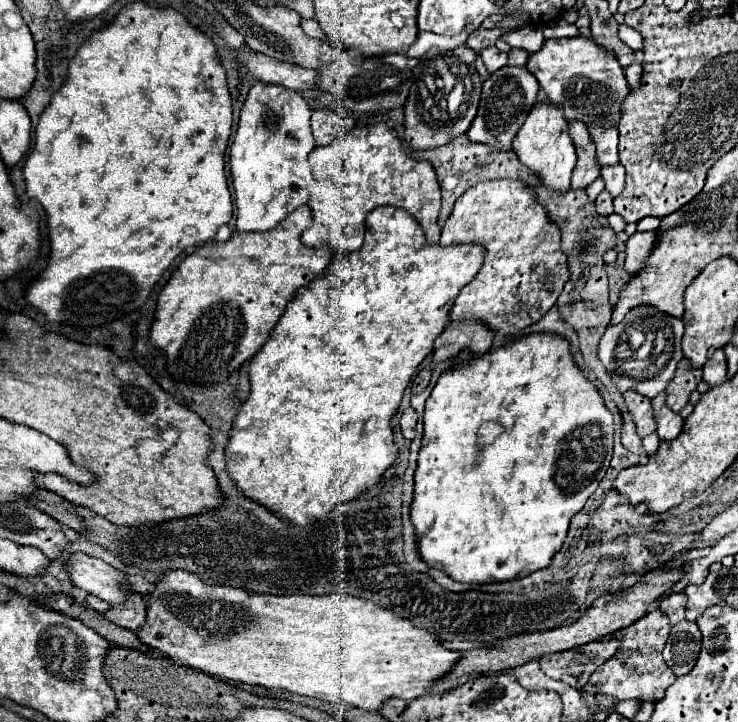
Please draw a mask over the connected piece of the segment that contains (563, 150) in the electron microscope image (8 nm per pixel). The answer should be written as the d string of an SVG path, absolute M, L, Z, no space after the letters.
M535 104L527 116L527 120L523 122L523 126L519 128L519 132L513 138L513 150L517 152L519 160L535 170L541 180L543 186L551 188L551 190L567 190L569 182L571 182L571 172L575 168L577 162L577 154L575 154L575 144L569 136L569 120L565 118L561 106L555 104Z

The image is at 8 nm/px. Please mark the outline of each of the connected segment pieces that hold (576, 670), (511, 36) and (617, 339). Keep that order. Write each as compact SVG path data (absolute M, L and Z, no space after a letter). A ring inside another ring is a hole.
M611 636L603 640L595 640L591 644L583 644L565 652L555 652L539 658L541 670L571 688L581 690L589 676L601 666L601 662L607 662L613 658L613 654L619 650L619 642Z
M525 26L521 30L515 30L515 32L507 32L503 34L503 40L509 42L513 48L523 48L527 52L537 52L541 50L543 42L545 42L545 36L541 32L541 28L533 28L533 26Z
M637 306L623 318L623 322L607 328L599 344L599 360L605 364L607 372L611 374L613 382L619 386L621 392L635 390L643 396L647 394L647 398L655 398L661 390L665 390L665 386L669 386L671 378L675 376L677 364L683 358L681 338L683 338L681 318L673 318L651 306ZM643 322L645 322L645 328L639 328L637 324L643 324ZM629 326L645 334L645 342L637 350L629 346L629 336L627 336Z

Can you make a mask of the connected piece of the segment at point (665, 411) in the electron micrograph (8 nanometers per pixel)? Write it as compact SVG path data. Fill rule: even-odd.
M661 392L653 402L653 412L655 412L655 420L657 420L657 434L661 440L673 440L681 428L683 428L683 418L681 414L675 414L671 408L667 408L665 404L667 394Z

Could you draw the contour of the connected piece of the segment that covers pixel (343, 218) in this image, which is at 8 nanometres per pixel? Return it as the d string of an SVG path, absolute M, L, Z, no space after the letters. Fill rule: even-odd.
M385 122L353 128L327 146L317 146L309 154L315 186L309 192L313 224L301 236L305 246L331 244L339 252L359 250L363 244L365 216L377 206L395 206L417 218L427 242L437 244L441 228L437 224L441 208L441 188L431 162L415 160L403 150L401 138Z

